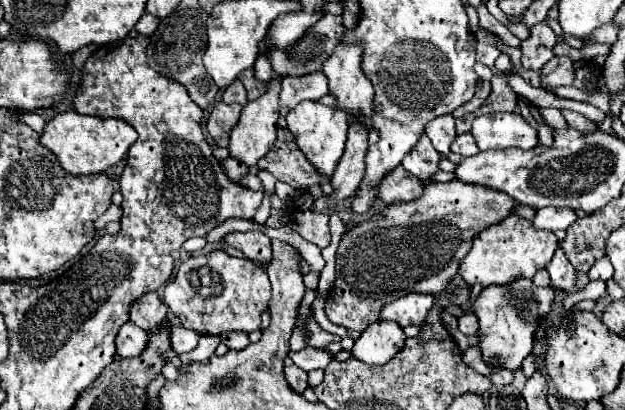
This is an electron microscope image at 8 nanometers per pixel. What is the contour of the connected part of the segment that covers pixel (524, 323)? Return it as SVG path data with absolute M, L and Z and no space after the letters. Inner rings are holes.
M519 278L503 288L483 288L471 308L471 312L475 312L479 318L479 348L483 352L483 360L493 364L501 362L501 366L507 370L517 370L533 348L533 332L537 328L537 320L551 312L553 296L555 294L551 288L539 288L527 278Z

